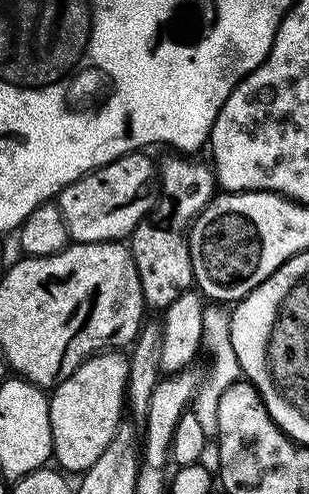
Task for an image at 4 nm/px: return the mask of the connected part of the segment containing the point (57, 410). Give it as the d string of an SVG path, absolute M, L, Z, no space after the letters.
M103 349L85 359L80 366L57 387L50 400L53 458L63 472L86 472L95 465L112 441L124 419L127 406L126 383L129 381L129 362L125 354L114 349Z

